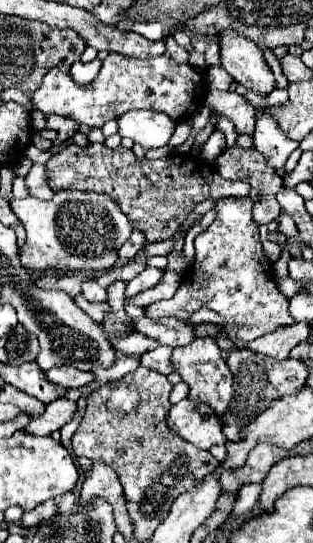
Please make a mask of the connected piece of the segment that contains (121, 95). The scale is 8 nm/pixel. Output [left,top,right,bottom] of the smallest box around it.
[33,52,205,128]

